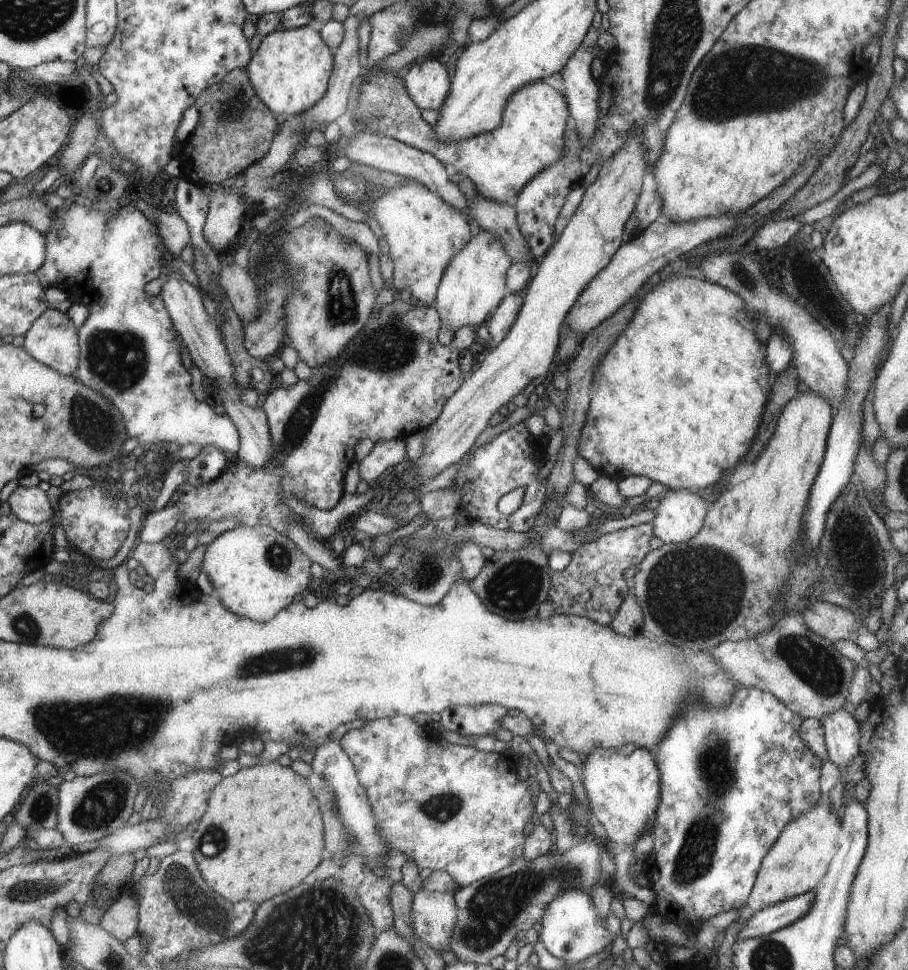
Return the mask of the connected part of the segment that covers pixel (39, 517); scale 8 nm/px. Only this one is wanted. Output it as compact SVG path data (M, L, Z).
M19 484L6 504L10 506L10 514L27 523L38 524L54 514L48 494L38 486L24 487Z

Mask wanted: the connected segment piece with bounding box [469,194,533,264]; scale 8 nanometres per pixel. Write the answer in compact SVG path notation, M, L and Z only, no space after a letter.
M477 194L476 199L469 201L469 213L473 222L501 243L512 264L533 258L529 244L519 231L514 207L501 205Z

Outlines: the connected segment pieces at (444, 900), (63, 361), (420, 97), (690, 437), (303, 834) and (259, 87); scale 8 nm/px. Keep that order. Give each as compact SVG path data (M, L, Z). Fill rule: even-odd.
M420 889L413 896L411 921L416 934L428 943L438 954L444 949L449 950L449 942L457 919L457 904L454 893L430 892Z
M48 307L26 332L23 348L41 363L72 375L79 366L78 335L67 313Z
M435 56L412 64L403 82L420 110L438 110L451 87L452 71Z
M685 275L672 276L660 282L642 297L634 316L624 332L615 340L604 355L595 374L597 391L590 401L586 422L581 430L577 445L578 454L592 464L600 476L613 480L625 476L638 475L649 478L653 484L660 482L670 489L700 490L706 486L716 486L724 473L734 469L748 454L760 423L763 421L765 406L771 391L771 370L766 362L765 344L756 335L758 322L745 309L741 296L712 281L695 279Z
M276 760L265 761L252 765L251 767L242 767L236 774L223 777L213 788L209 798L209 805L200 819L200 824L193 834L194 849L192 854L195 855L195 861L199 865L199 870L203 877L210 884L210 887L217 895L227 899L228 902L237 903L245 900L252 900L257 905L275 897L278 894L288 892L302 883L302 880L320 864L322 860L322 848L324 848L325 826L322 824L323 814L320 814L319 799L315 797L310 783L306 777L296 773L291 767L283 767Z
M311 24L293 29L274 30L261 41L246 70L256 94L282 118L295 117L311 109L326 96L334 72L334 52L320 30Z

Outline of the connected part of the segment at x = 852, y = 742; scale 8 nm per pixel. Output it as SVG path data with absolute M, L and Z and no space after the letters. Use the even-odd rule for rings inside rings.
M844 709L829 713L820 722L824 728L827 760L833 762L842 774L852 759L856 758L856 755L861 755L859 747L861 724Z

